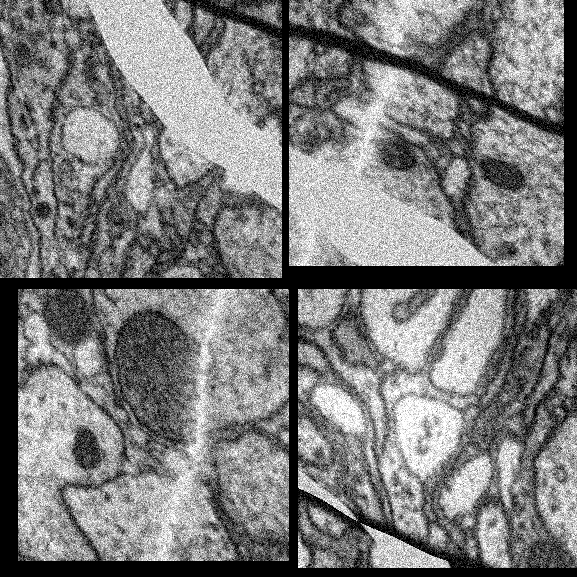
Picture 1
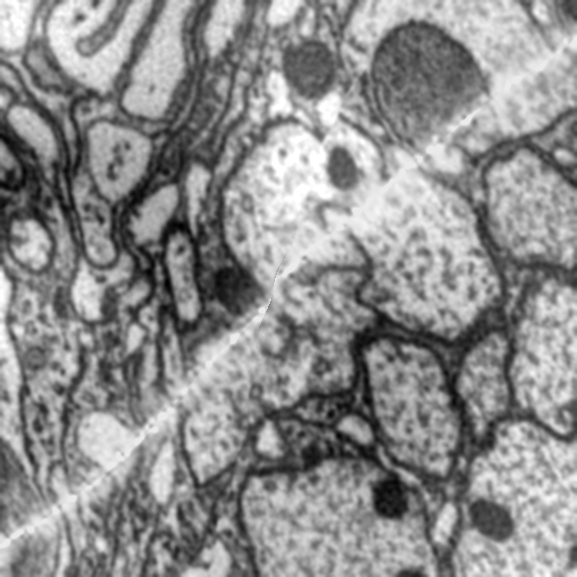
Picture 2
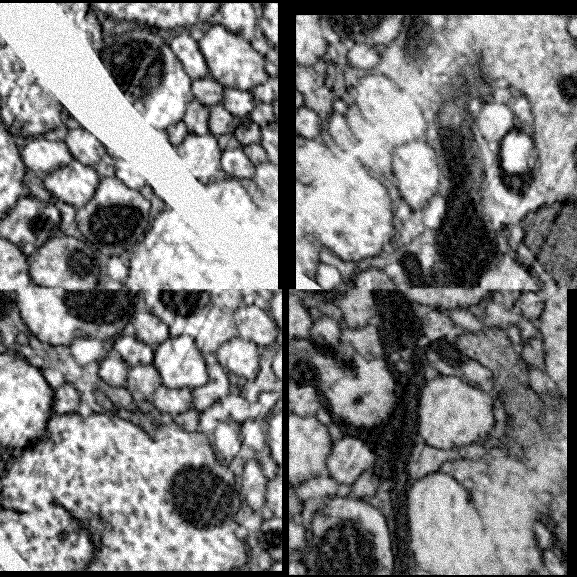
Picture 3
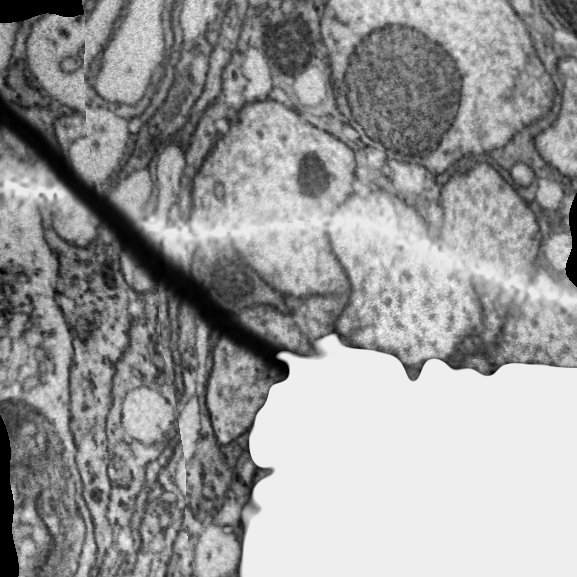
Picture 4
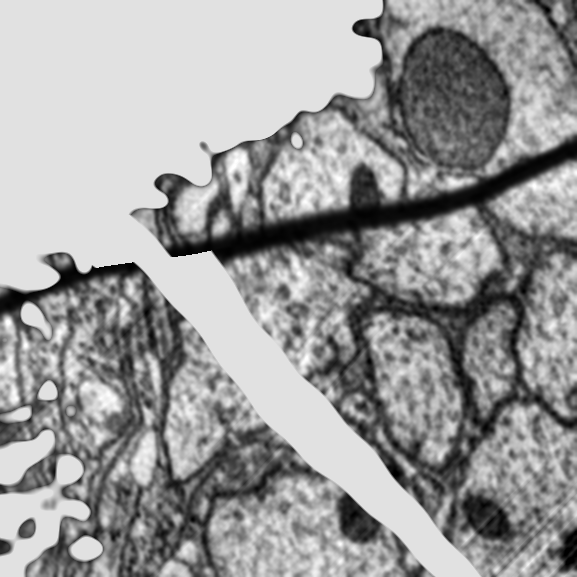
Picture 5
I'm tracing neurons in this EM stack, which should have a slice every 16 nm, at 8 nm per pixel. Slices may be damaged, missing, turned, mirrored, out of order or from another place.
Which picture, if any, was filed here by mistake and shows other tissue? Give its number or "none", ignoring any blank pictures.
3

